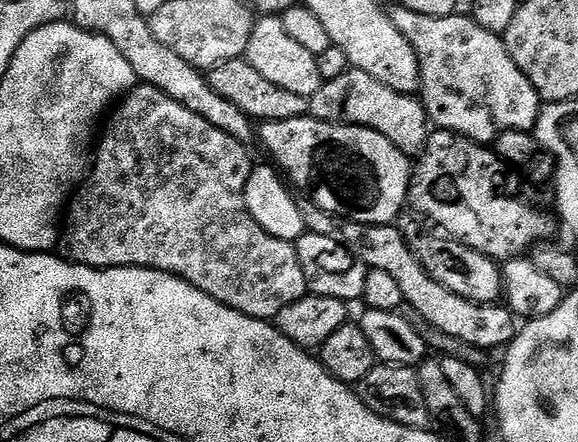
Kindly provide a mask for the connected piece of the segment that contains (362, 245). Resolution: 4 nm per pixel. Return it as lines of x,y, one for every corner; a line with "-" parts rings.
307,194
301,195
298,203
307,231
334,238
339,244
346,245
369,268
386,270
386,274
398,281
404,302
414,306
414,310
418,310
418,314
422,314
426,322
438,326
438,330
451,334
453,338
462,338
462,342
470,342
470,346
478,346
481,350
500,347
503,349
516,337
518,320
511,308
499,303
470,302
454,294
454,290
446,290
442,282
434,282
434,278
426,274
416,255
408,249
399,227
391,224
356,224
352,220
342,220
339,216
331,216
329,212
322,210

